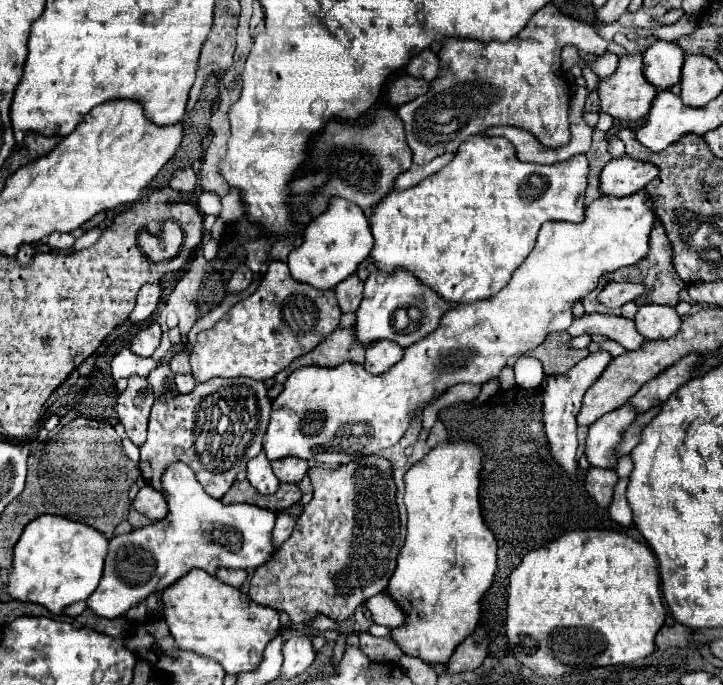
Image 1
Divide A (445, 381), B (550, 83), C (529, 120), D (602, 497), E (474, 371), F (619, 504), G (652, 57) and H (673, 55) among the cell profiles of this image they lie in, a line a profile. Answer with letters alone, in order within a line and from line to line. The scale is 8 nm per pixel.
A E
B C
D
F
G H

